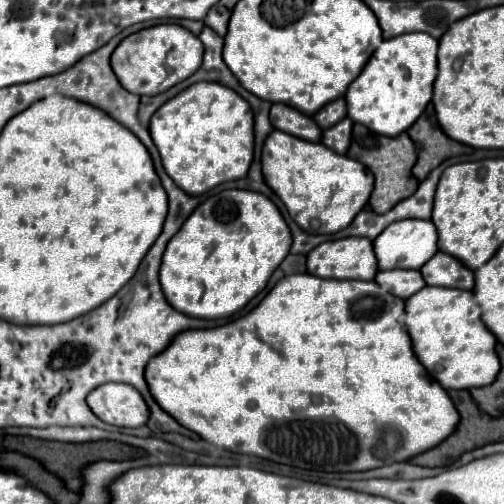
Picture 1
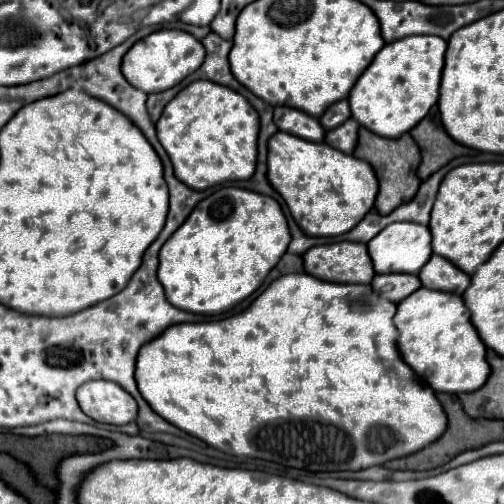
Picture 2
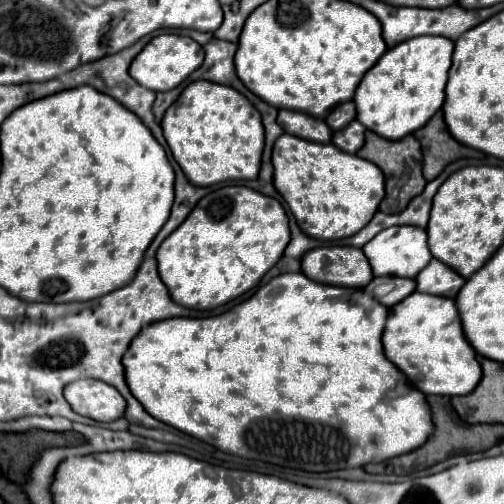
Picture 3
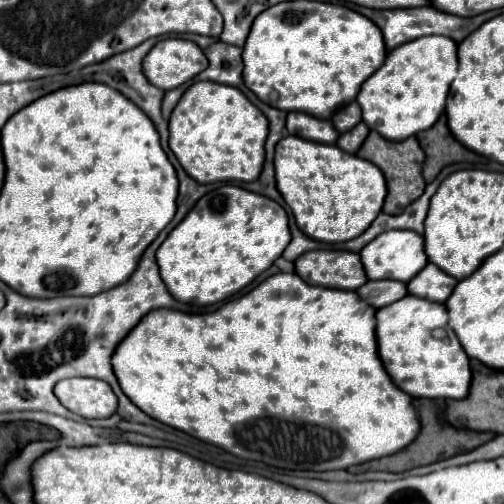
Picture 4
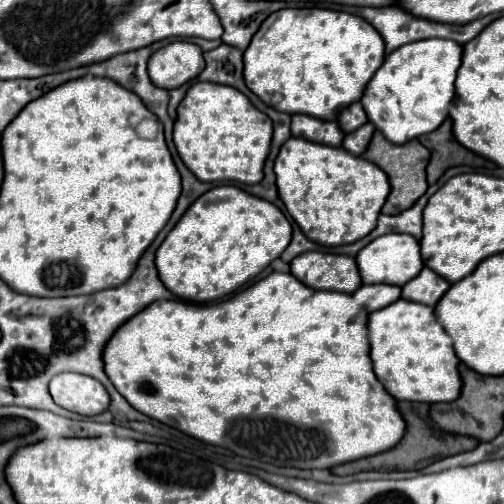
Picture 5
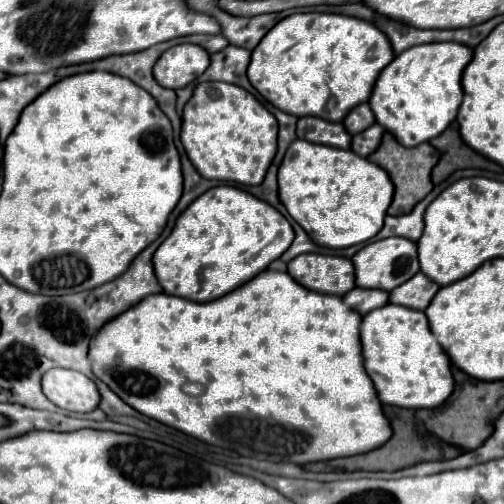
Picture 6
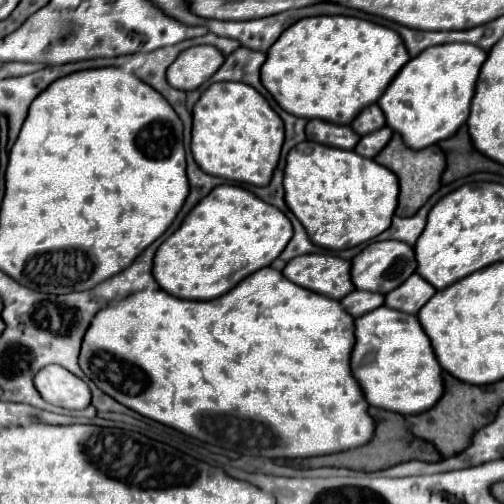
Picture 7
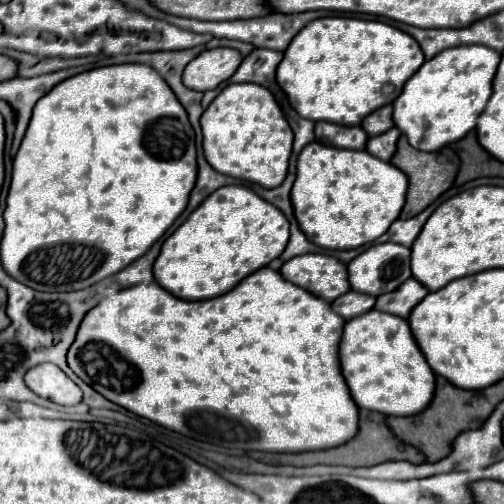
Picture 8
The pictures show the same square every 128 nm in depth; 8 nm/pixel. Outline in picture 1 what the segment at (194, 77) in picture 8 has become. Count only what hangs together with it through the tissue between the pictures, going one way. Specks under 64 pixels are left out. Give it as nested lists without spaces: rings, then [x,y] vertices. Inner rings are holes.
[[[158,24],[124,38],[112,54],[112,70],[128,92],[156,96],[192,76],[202,64],[202,54],[204,46],[190,30],[178,24]]]

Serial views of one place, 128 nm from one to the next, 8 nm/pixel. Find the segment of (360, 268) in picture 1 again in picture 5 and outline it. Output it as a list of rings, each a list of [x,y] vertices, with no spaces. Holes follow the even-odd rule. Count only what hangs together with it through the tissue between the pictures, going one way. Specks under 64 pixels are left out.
[[[304,252],[290,262],[290,272],[312,290],[352,294],[362,284],[356,260],[342,254]]]

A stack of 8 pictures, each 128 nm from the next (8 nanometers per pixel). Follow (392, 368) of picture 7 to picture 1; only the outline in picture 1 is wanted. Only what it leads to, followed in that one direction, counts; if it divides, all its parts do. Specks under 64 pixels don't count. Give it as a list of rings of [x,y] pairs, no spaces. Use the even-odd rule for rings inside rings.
[[[424,286],[420,292],[410,296],[404,302],[404,318],[402,324],[412,340],[412,350],[418,362],[426,368],[426,372],[446,390],[470,390],[478,386],[488,386],[494,382],[496,374],[500,372],[500,360],[496,356],[496,338],[494,334],[482,324],[480,308],[472,292],[460,292],[456,288],[432,288]]]

